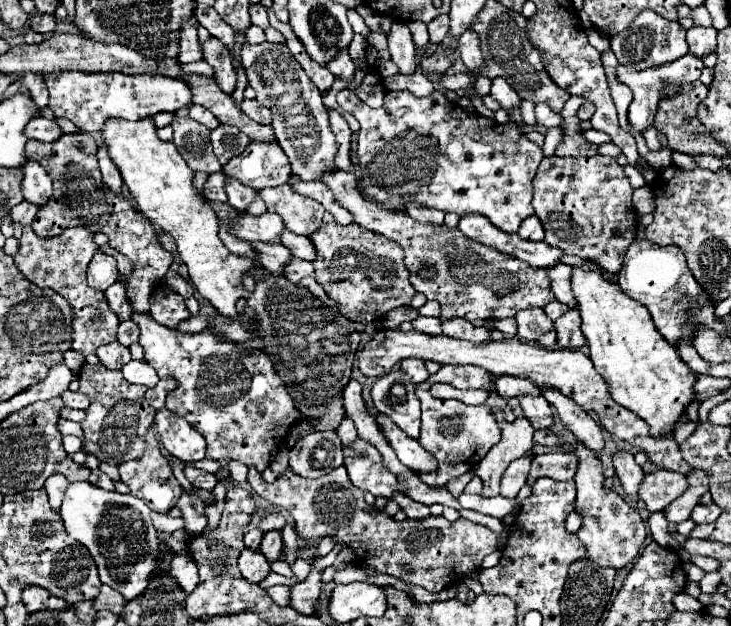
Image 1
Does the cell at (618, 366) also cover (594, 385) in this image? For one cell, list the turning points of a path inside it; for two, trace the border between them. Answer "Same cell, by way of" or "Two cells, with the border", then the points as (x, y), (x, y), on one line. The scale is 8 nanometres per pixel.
Two cells, with the border (589, 356), (595, 369), (603, 377), (605, 383), (607, 383), (613, 401), (632, 411), (637, 417), (642, 418)

